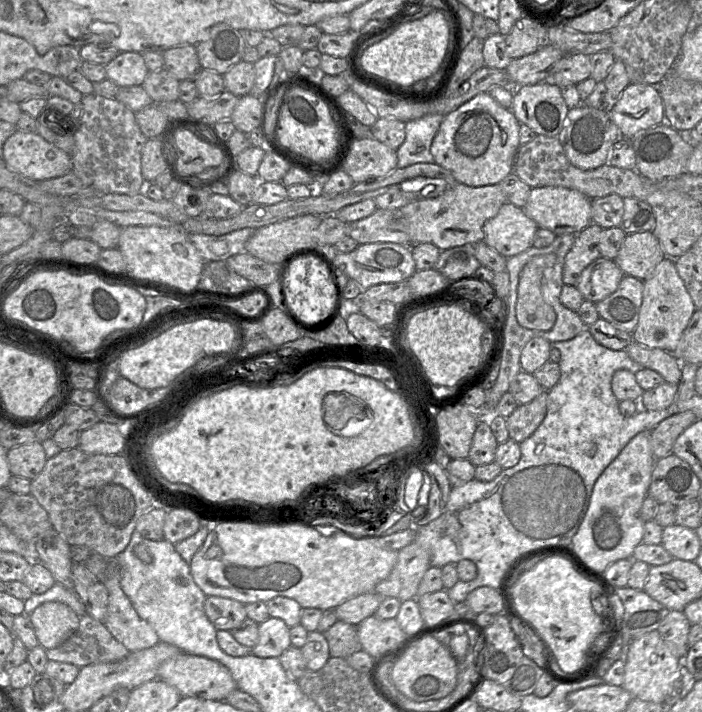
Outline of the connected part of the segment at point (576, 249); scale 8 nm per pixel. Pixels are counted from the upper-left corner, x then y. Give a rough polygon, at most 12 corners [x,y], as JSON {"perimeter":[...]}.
{"perimeter":[[591,223],[575,235],[562,281],[576,286],[600,255],[603,228]]}

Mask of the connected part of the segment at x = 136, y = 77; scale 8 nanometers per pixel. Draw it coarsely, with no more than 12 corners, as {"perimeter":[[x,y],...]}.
{"perimeter":[[121,52],[105,65],[118,87],[141,86],[149,73],[139,52]]}

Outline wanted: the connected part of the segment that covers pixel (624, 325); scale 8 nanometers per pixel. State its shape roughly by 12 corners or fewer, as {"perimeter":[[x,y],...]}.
{"perimeter":[[624,275],[615,292],[595,303],[599,317],[632,333],[642,280]]}

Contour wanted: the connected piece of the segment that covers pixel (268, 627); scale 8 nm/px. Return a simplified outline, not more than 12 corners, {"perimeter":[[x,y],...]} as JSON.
{"perimeter":[[270,616],[259,624],[251,653],[279,658],[292,645],[283,620]]}

